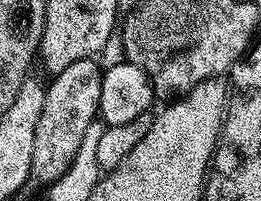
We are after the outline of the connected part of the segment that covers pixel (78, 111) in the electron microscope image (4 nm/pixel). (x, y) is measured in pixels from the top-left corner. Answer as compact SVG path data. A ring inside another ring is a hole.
M91 58L74 61L63 69L63 73L48 80L43 113L39 113L39 125L35 125L35 149L31 152L31 179L34 184L50 185L63 177L72 165L83 142L83 133L98 118L101 110L102 74L102 64Z

